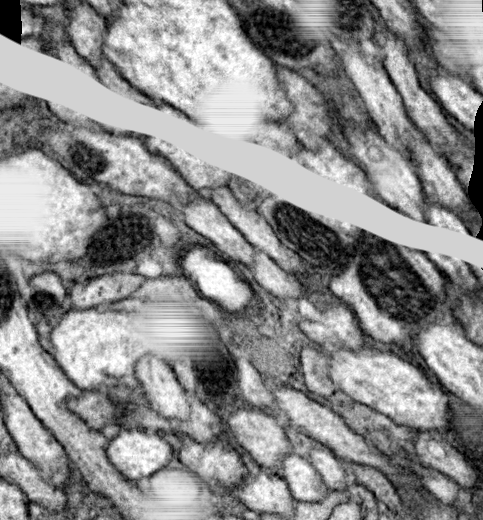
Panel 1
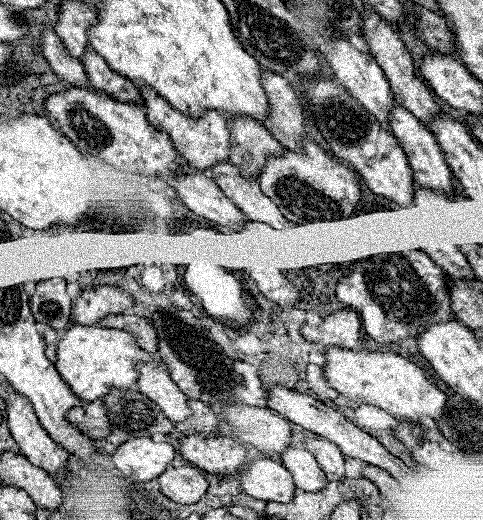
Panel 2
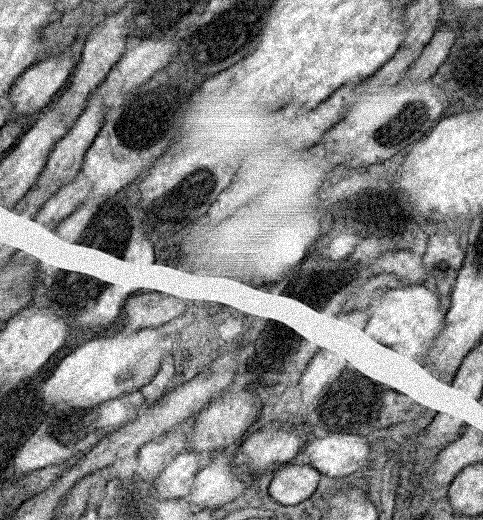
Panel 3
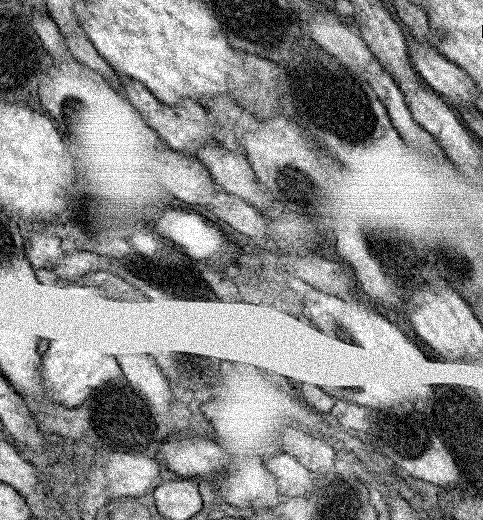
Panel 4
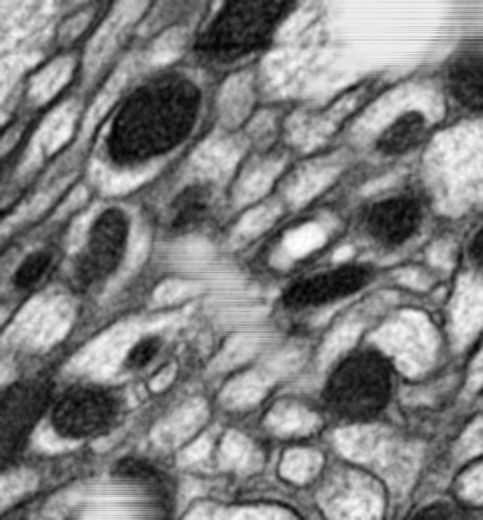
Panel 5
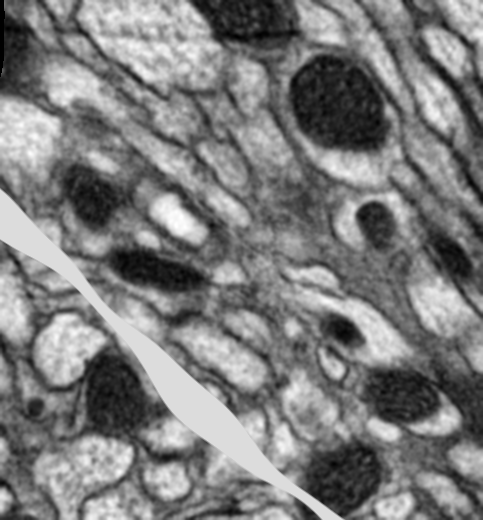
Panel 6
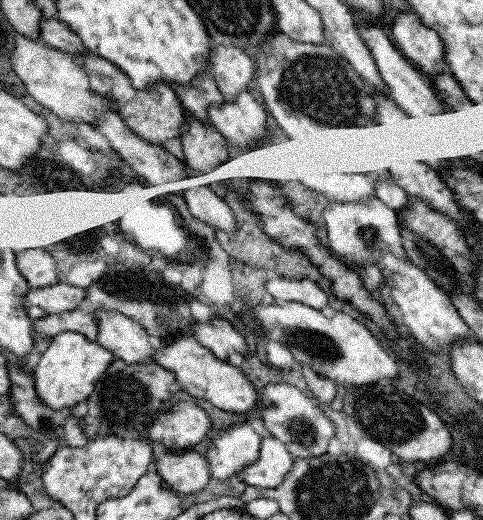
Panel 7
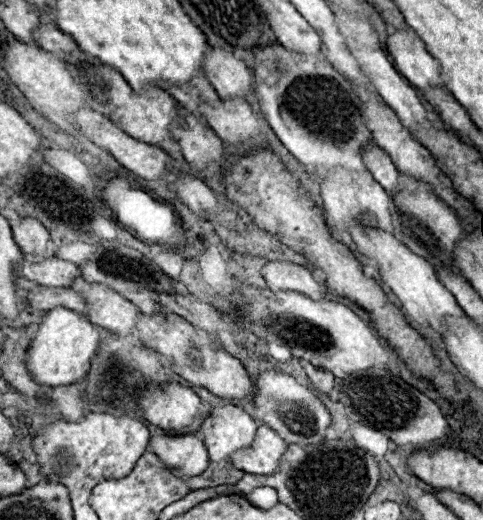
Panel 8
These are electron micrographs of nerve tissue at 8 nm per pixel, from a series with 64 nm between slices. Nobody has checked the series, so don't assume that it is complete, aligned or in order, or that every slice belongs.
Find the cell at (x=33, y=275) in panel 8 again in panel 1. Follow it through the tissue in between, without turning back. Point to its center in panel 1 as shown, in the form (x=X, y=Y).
(x=108, y=290)

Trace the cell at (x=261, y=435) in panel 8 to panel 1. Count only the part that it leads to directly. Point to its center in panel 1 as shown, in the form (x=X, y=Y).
(x=306, y=484)

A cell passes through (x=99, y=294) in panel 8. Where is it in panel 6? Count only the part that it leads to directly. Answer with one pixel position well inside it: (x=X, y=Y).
(x=135, y=317)

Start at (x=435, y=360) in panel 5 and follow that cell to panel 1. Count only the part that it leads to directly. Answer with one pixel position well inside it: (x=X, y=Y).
(x=99, y=348)

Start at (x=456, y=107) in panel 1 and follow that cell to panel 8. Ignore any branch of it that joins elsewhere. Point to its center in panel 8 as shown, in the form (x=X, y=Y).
(x=411, y=53)

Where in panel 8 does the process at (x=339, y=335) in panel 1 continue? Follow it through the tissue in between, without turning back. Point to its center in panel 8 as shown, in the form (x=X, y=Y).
(x=285, y=275)

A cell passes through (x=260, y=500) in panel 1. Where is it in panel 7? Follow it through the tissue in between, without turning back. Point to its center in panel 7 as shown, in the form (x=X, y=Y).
(x=230, y=450)

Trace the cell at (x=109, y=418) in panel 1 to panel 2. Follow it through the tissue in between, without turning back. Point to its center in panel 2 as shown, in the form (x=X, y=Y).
(x=93, y=420)

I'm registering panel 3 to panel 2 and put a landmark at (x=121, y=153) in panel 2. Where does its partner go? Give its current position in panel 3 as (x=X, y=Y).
(x=366, y=150)

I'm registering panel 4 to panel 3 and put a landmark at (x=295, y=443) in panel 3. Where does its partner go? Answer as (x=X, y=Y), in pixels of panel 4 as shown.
(x=177, y=460)

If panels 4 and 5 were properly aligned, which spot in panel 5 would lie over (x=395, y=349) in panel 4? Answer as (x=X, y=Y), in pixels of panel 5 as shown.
(x=88, y=360)

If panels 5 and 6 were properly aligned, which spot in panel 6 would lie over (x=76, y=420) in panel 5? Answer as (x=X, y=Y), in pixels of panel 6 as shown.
(x=417, y=407)

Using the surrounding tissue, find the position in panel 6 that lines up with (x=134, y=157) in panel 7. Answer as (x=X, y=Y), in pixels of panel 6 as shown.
(x=146, y=149)

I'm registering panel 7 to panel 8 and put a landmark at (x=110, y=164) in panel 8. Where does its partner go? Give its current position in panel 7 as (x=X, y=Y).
(x=109, y=154)

